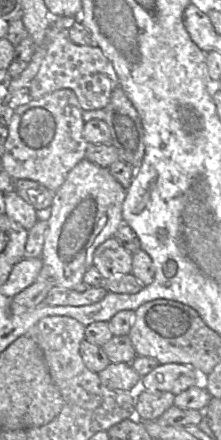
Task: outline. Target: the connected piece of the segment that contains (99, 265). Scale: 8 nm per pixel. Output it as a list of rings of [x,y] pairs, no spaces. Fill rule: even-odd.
[[[111,237],[94,251],[93,265],[104,280],[128,274],[132,272],[132,254]]]

